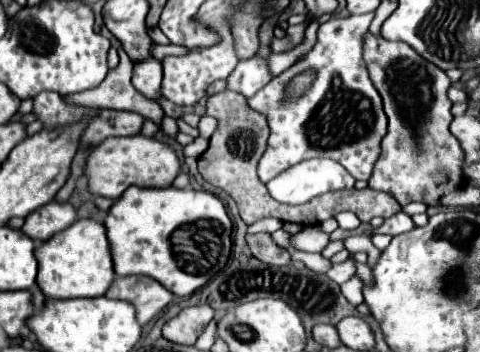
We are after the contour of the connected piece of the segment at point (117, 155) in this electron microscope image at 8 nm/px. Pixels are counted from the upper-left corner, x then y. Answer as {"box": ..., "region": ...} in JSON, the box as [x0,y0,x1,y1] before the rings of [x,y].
{"box":[84,133,180,199],"region":[[[142,133],[132,137],[112,137],[106,139],[96,151],[90,153],[86,161],[84,175],[88,177],[88,189],[94,195],[102,195],[108,199],[118,199],[124,189],[130,185],[138,187],[168,187],[174,183],[174,179],[180,173],[180,159],[176,157],[176,151],[152,137],[146,137]]]}

